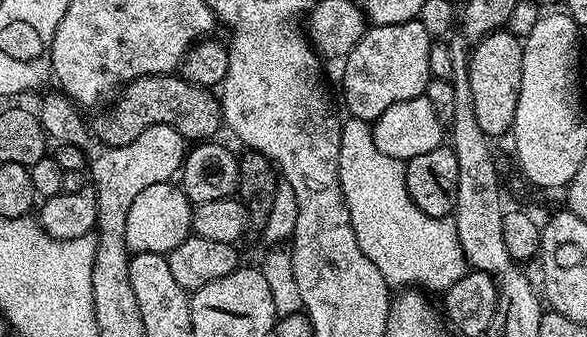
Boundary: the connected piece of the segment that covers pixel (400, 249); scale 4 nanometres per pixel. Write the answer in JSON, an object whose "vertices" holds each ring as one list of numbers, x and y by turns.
{"vertices":[[346,119,341,126,341,145,339,146,339,178,343,198,347,202,349,221,355,230,355,238,359,242,359,250,375,262,379,274,394,289,401,290,406,286,416,286,430,293,444,293,445,289,455,286,459,278,467,271,463,246,459,246,459,230,457,221,452,215,428,216,411,202,411,194,407,194,405,166,402,161,383,154,375,144,370,121]]}

